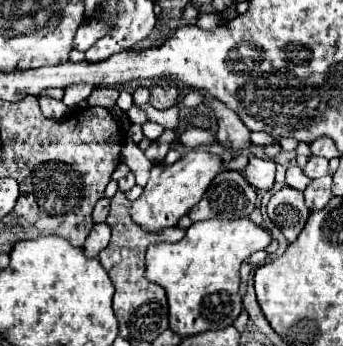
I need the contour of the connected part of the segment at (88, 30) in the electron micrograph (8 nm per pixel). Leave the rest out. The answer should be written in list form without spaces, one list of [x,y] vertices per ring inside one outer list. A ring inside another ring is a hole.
[[[87,21],[77,29],[77,35],[73,39],[73,49],[87,51],[97,39],[101,39],[107,33],[107,27],[97,21]]]

